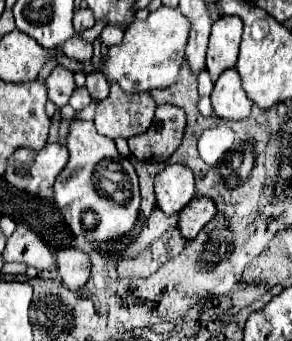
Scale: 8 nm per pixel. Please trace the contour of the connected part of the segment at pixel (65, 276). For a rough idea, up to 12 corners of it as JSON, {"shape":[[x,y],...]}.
{"shape":[[77,248],[57,252],[63,284],[77,292],[85,286],[91,260]]}

